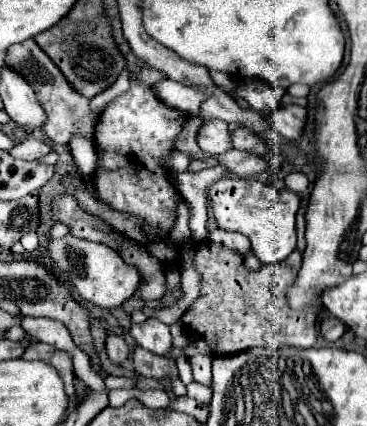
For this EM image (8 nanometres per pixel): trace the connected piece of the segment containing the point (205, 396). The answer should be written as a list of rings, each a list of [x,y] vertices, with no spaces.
[[[189,384],[187,386],[187,396],[191,396],[191,398],[195,398],[195,400],[199,400],[201,404],[209,404],[211,402],[211,388],[209,386],[205,386],[205,384]]]

